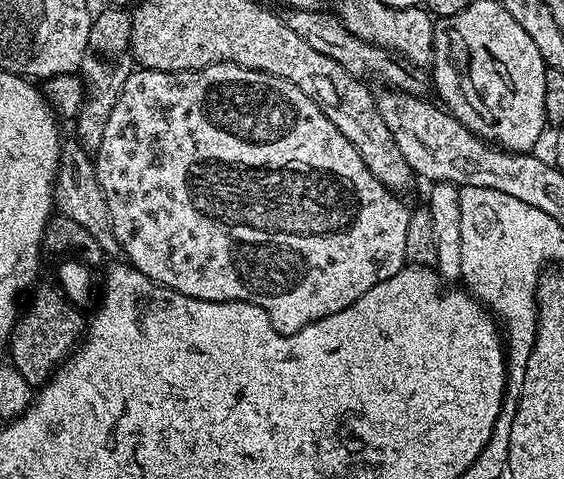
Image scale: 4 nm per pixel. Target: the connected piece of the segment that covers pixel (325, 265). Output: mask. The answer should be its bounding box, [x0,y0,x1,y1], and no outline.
[94,64,409,336]

